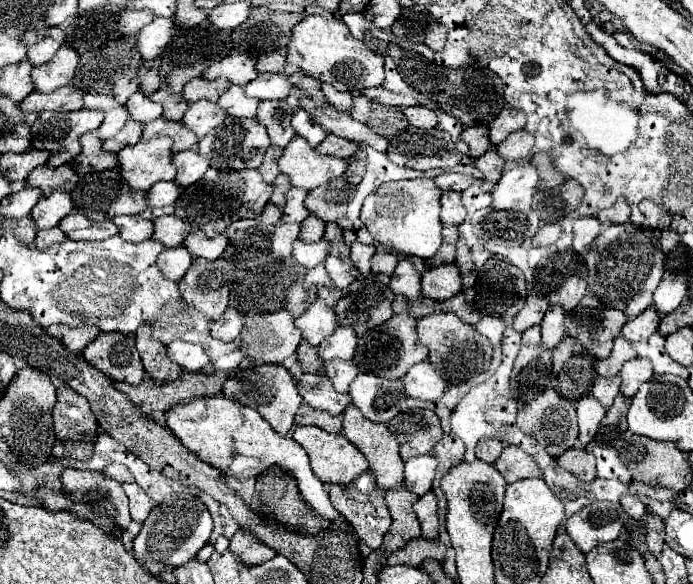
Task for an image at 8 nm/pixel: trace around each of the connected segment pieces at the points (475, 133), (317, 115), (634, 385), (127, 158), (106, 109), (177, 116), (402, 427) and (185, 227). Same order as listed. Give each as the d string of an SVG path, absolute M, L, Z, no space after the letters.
M474 126L474 128L464 128L460 134L460 140L464 140L470 148L470 158L482 156L486 150L490 150L490 140L488 140L488 128L486 126Z
M300 98L298 106L304 108L314 118L314 122L320 124L328 134L336 134L340 138L372 146L378 152L386 152L388 148L388 140L384 136L378 136L364 124L352 120L346 112L338 112L328 104L316 104L312 102L312 98Z
M646 358L628 360L620 370L620 394L632 398L638 388L652 378L652 364Z
M154 138L150 142L138 142L134 146L126 146L118 152L120 162L120 176L130 186L130 190L146 192L152 184L160 180L174 180L176 168L172 164L172 152L170 152L170 138Z
M86 94L84 96L84 108L104 112L104 122L96 130L96 136L100 140L112 138L126 124L126 120L130 118L126 108L120 106L112 96L106 96L106 94Z
M162 86L160 90L156 90L156 92L150 96L150 100L156 100L158 104L162 104L162 108L164 108L162 118L166 118L166 120L176 120L176 122L182 120L184 112L186 112L186 108L188 108L186 100L180 100L180 96L172 94L172 90L170 90L168 86Z
M428 408L404 410L394 420L388 422L388 428L400 442L402 460L420 454L430 454L434 444L442 438L440 420Z
M162 216L162 218L154 220L152 238L156 242L164 244L164 248L178 248L190 234L188 230L190 230L190 224L178 220L176 216Z

